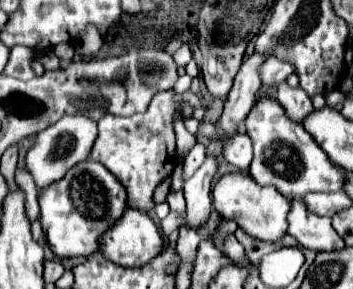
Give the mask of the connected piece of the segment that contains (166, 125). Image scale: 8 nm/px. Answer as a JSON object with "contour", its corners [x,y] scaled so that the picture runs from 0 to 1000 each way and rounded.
{"contour":[[[459,315],[436,329],[425,370],[414,391],[368,398],[368,405],[334,405],[334,398],[295,398],[278,419],[278,481],[261,509],[255,543],[278,564],[289,564],[357,654],[363,675],[363,716],[380,716],[391,730],[419,737],[436,716],[431,661],[436,647],[487,606],[499,578],[499,460],[493,460],[493,419],[499,391],[516,398],[516,412],[544,412],[550,377],[538,363],[521,363],[493,343],[499,315]]]}

